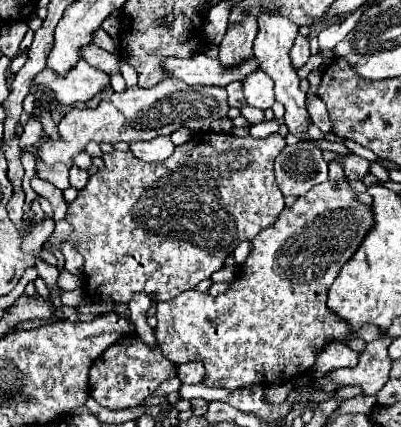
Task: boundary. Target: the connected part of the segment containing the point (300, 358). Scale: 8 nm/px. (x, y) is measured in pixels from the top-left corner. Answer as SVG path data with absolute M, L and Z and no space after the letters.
M323 181L321 185L315 185L291 207L285 207L279 219L251 241L253 249L241 265L241 275L223 295L211 297L209 293L189 291L181 293L181 297L157 303L159 323L155 327L155 337L165 357L177 365L201 361L205 365L205 379L201 383L227 391L293 381L297 375L309 373L315 359L329 343L351 337L349 323L327 307L327 291L339 275L339 269L361 245L369 225L373 225L369 207L357 201L357 195L347 181Z

